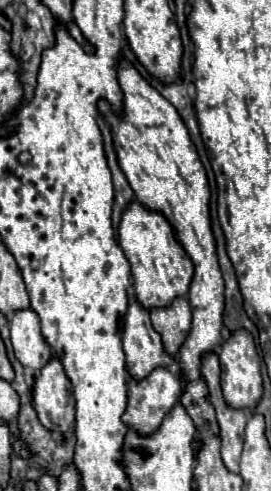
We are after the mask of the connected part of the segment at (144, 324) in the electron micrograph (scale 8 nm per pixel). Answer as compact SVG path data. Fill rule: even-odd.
M129 284L129 306L121 328L121 342L129 374L137 380L145 378L157 366L171 366L173 358L165 354L161 336L149 322L149 312L139 304L135 286Z

